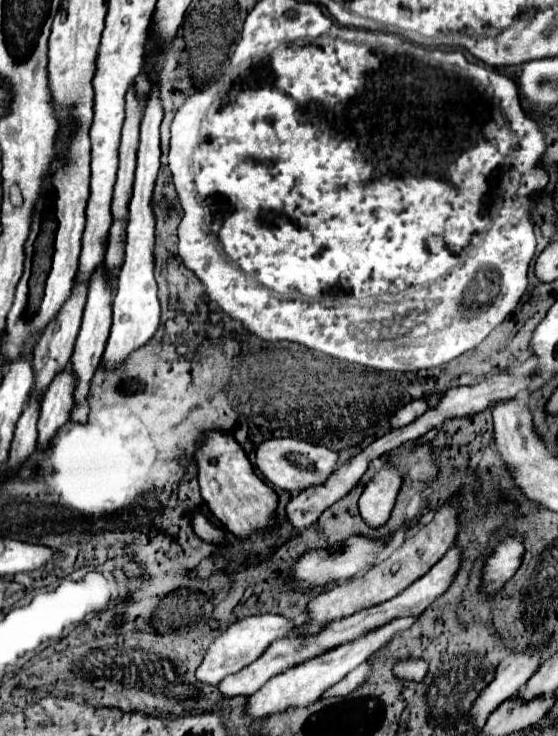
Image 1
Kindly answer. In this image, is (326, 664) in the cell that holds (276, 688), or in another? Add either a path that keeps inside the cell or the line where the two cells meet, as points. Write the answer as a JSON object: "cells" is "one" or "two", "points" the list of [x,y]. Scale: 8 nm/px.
{"cells":"one","points":[[299,678]]}

